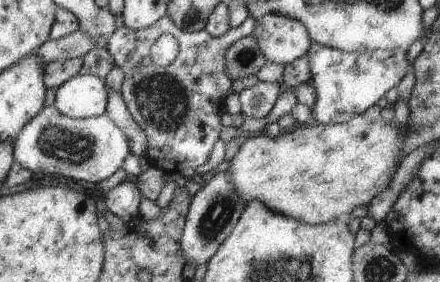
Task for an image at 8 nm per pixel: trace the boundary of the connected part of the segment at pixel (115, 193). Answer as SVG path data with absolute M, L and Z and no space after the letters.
M122 181L112 190L104 195L104 210L110 210L112 214L116 214L122 218L123 222L127 223L132 218L139 215L138 208L143 195L136 186L136 183L131 181Z

